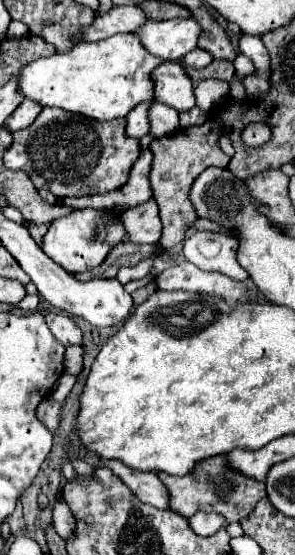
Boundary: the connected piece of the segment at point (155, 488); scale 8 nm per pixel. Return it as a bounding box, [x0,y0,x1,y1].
[101,461,169,509]

